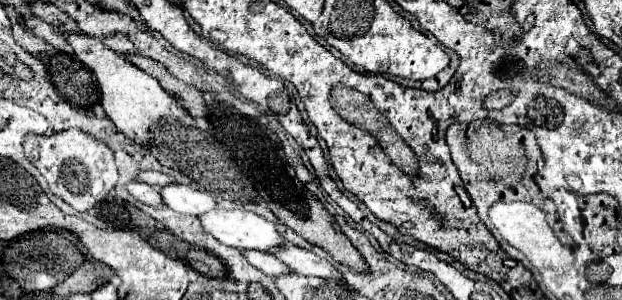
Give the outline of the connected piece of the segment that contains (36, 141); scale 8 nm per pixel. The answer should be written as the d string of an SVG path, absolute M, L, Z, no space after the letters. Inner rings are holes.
M69 128L61 132L53 132L49 136L29 134L23 142L25 156L33 162L33 166L43 174L49 184L49 190L63 198L69 206L79 212L93 208L101 202L117 184L117 166L115 166L115 152L103 140L93 138L91 134Z

